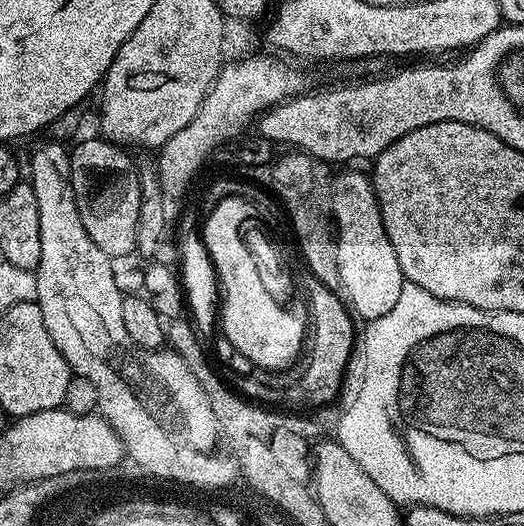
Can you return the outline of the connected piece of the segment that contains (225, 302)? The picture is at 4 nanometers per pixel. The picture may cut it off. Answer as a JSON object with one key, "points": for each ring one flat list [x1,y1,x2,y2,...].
{"points":[[227,198,207,212,208,219,202,222,202,237,218,279,219,329,256,368,284,370,296,357,301,357,298,344,306,344,310,323,303,309,288,307,287,297,273,294,260,279,247,237,251,229,261,227,261,220,245,198]]}

